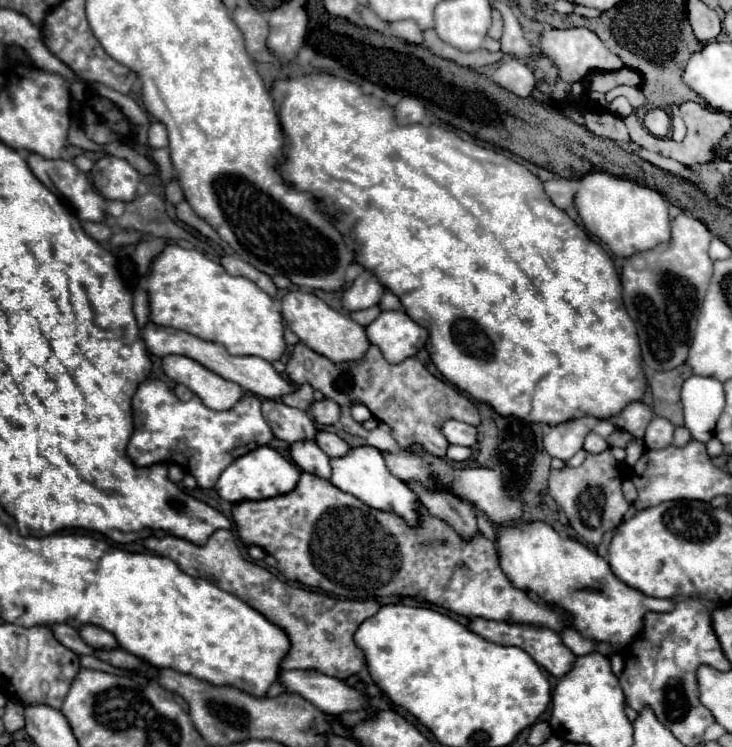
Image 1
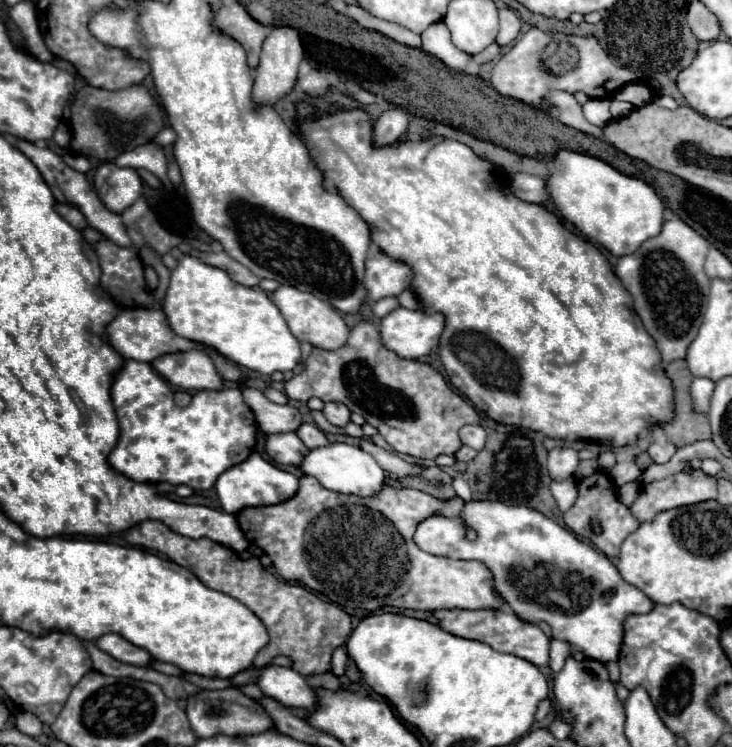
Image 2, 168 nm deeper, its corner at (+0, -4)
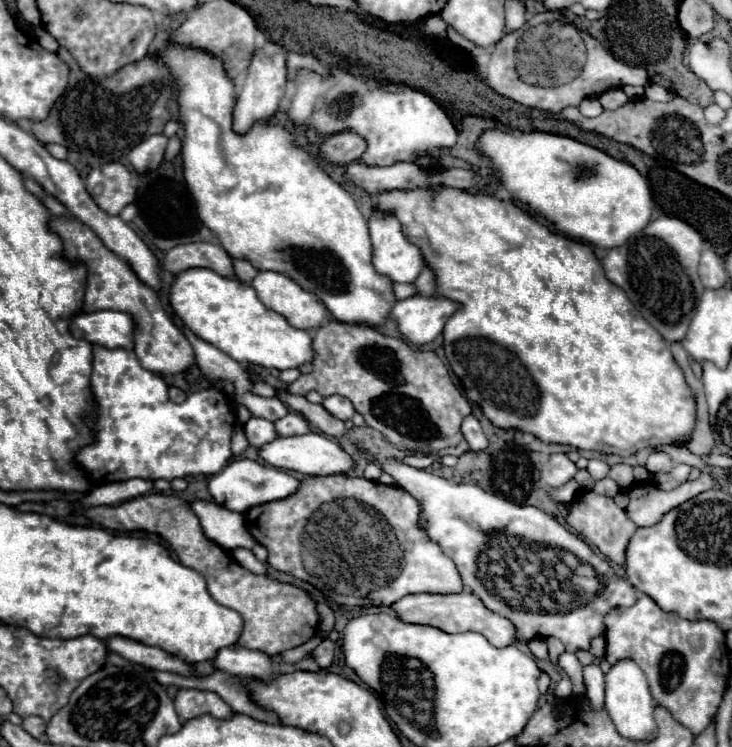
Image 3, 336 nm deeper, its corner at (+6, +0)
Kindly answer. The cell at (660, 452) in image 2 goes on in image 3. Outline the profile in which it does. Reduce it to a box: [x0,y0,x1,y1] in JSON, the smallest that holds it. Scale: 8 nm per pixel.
[647,451,675,475]

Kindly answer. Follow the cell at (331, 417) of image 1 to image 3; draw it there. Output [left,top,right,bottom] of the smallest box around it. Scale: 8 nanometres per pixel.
[323,395,355,421]

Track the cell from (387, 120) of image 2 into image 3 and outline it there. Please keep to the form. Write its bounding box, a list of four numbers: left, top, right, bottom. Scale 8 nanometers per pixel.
[319,133,365,167]

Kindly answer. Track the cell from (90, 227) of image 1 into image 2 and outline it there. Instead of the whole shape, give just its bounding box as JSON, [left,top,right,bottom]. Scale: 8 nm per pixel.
[57,203,87,231]

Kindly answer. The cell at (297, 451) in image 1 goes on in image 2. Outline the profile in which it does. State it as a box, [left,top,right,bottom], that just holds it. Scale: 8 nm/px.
[267,433,309,467]

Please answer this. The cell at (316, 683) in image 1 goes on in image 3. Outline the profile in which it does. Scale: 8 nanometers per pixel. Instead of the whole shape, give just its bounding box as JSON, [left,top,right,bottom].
[211,643,273,681]

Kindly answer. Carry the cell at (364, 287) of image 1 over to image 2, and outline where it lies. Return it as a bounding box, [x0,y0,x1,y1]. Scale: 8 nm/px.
[363,251,411,301]

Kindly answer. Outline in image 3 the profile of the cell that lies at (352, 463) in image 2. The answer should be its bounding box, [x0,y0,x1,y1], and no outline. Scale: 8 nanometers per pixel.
[259,433,353,475]

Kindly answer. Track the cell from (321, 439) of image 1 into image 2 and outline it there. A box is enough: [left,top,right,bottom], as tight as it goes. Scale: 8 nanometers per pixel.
[297,423,329,449]

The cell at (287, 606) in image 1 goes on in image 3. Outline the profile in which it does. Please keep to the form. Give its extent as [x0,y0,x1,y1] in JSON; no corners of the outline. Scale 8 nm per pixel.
[77,493,319,655]

